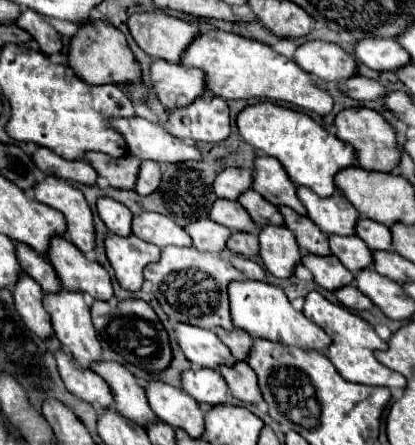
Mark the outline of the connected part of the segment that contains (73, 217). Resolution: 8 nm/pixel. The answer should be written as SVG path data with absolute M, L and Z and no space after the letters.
M48 176L44 182L36 184L34 198L54 210L60 210L68 222L68 238L84 254L94 252L96 232L92 210L84 194L60 178Z

